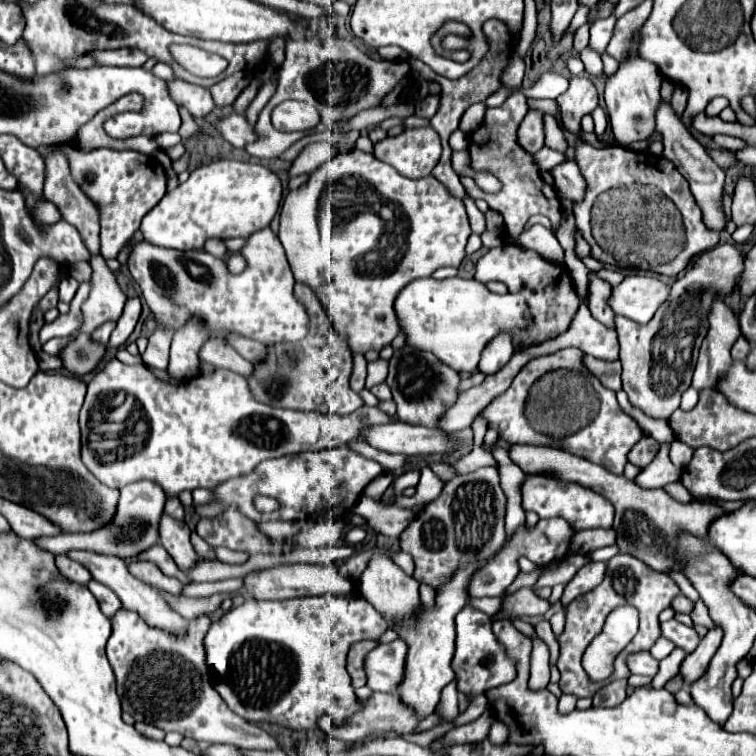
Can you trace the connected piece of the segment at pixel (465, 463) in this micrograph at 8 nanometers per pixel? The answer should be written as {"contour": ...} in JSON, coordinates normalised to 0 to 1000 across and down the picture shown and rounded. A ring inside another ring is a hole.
{"contour":[[[627,590],[627,595],[611,606],[606,606],[601,614],[598,614],[603,622],[608,624],[624,624],[635,616],[659,616],[656,606],[638,590]]]}

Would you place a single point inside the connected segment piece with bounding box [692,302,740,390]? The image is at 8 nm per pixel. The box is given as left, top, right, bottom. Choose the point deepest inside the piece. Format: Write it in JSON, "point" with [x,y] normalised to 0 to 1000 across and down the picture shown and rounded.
{"point":[944,474]}

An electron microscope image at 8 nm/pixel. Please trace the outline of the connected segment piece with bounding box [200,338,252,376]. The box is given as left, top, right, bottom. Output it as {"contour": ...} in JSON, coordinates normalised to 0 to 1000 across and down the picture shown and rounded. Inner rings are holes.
{"contour":[[[278,447],[270,452],[270,460],[265,460],[265,481],[280,481],[286,487],[302,487],[315,495],[331,495],[333,484],[328,476],[323,476],[299,450],[294,447]]]}

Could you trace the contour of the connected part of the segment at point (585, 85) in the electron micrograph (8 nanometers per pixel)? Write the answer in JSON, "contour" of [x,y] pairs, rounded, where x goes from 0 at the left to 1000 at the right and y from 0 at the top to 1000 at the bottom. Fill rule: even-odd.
{"contour":[[[762,101],[754,106],[754,116],[735,130],[741,140],[741,161],[743,167],[765,180],[767,172],[767,156],[772,151],[780,151],[791,140],[791,122],[780,103]]]}

